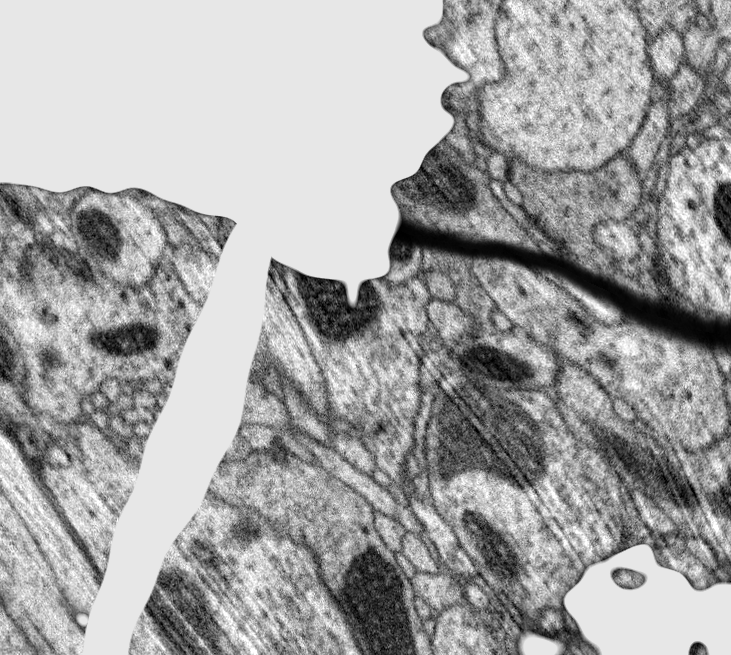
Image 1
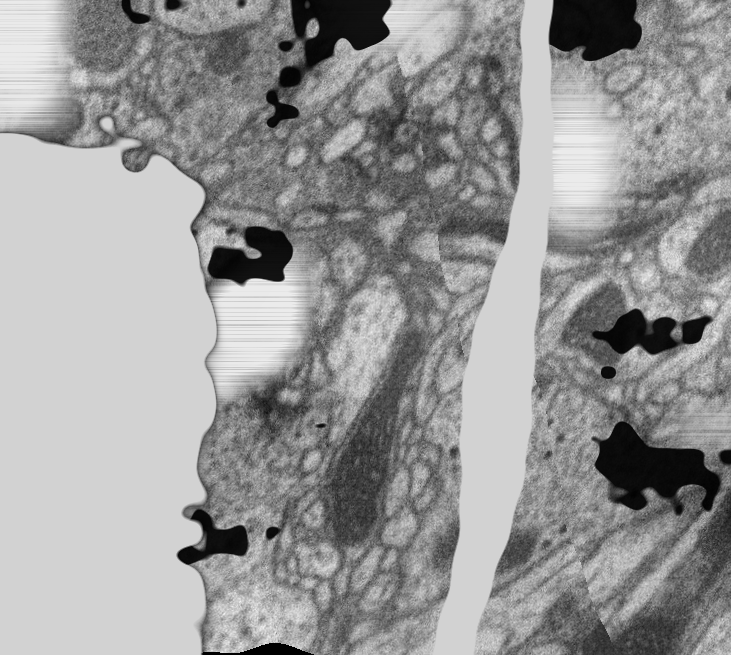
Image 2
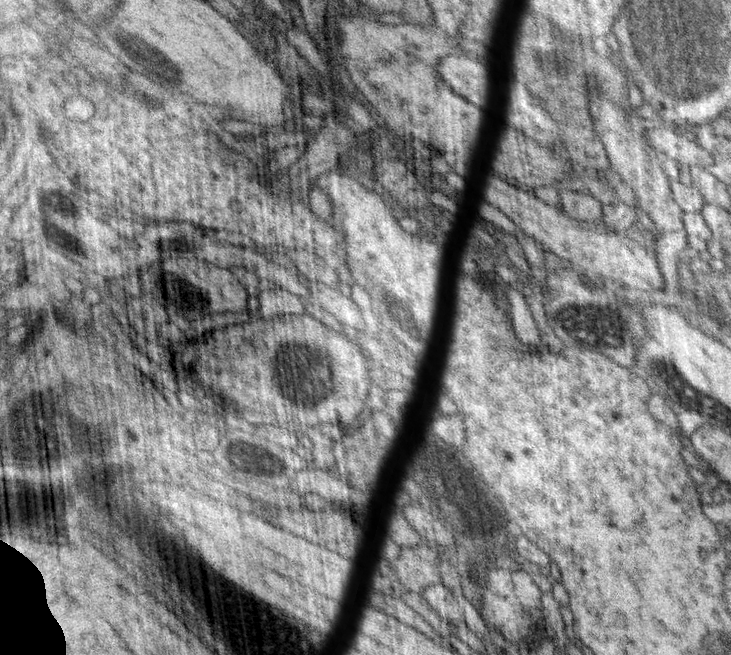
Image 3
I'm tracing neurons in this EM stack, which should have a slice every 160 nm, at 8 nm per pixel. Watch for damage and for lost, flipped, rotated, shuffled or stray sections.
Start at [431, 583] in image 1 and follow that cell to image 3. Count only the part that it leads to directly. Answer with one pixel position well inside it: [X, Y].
[418, 570]

